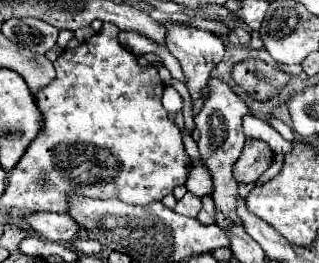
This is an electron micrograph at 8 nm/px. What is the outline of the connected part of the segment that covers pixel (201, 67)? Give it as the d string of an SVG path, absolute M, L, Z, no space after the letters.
M164 22L168 36L166 46L182 64L188 90L198 92L210 78L210 72L224 58L224 42L218 34L198 28L180 28L180 24Z

